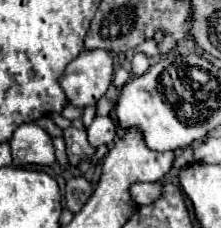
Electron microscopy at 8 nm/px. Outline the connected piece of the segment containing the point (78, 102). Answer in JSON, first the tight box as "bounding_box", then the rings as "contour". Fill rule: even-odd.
{"bounding_box":[60,51,114,109],"contour":[[[82,51],[64,69],[60,87],[64,89],[70,105],[84,109],[88,105],[94,105],[106,93],[112,81],[112,71],[114,65],[108,51]]]}

